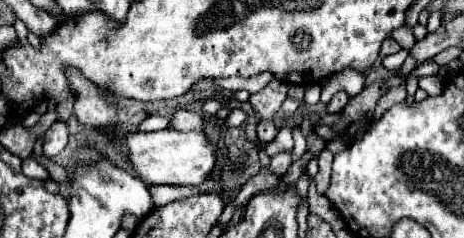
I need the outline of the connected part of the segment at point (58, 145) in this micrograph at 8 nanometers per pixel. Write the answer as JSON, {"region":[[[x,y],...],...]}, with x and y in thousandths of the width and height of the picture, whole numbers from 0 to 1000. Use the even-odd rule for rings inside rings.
{"region":[[[121,508],[99,559],[95,559],[95,651],[116,660],[125,651],[147,601],[147,534],[134,508]]]}

